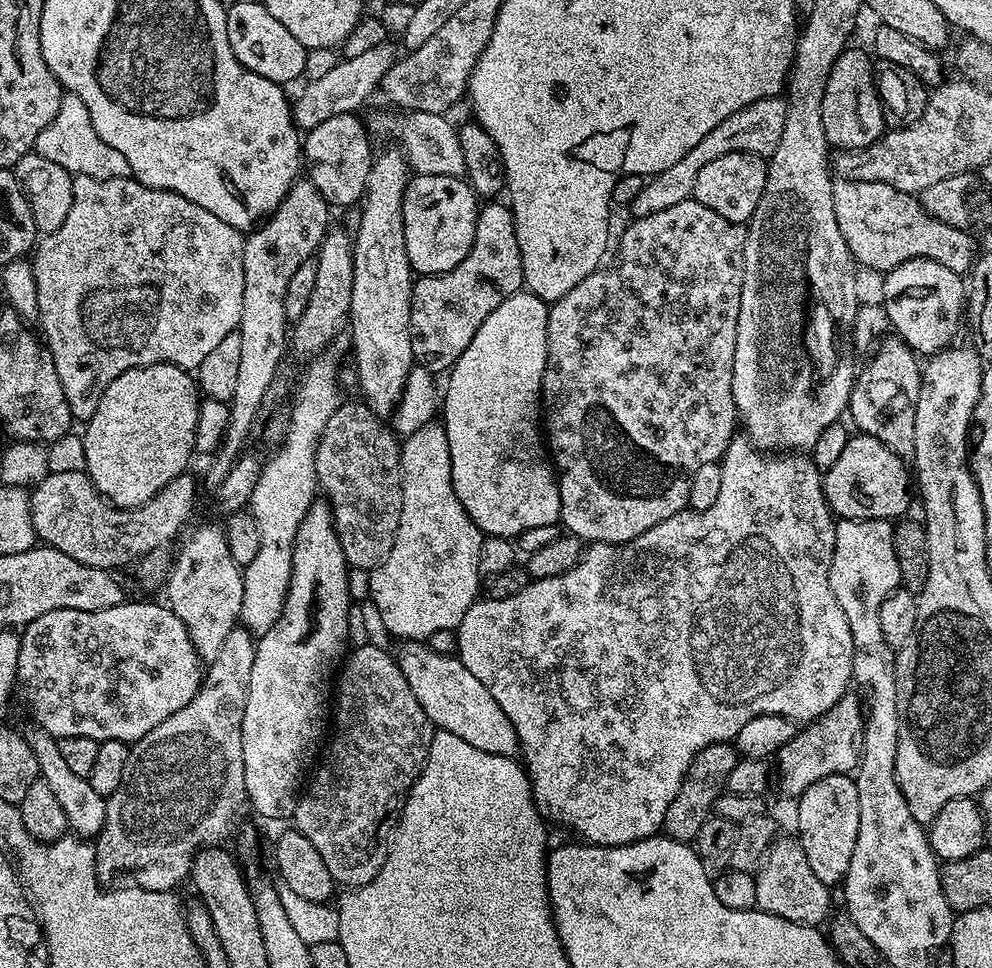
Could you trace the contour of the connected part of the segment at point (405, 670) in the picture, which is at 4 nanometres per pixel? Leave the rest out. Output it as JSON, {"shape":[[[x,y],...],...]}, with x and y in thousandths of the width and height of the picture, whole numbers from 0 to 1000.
{"shape":[[[407,661],[403,670],[398,670],[399,686],[405,692],[405,700],[413,705],[413,714],[421,721],[421,729],[429,742],[443,755],[459,758],[466,767],[490,775],[490,779],[519,782],[524,777],[524,768],[514,742],[506,729],[498,725],[498,717],[466,688],[464,679],[451,674],[439,674],[430,664],[422,661]]]}

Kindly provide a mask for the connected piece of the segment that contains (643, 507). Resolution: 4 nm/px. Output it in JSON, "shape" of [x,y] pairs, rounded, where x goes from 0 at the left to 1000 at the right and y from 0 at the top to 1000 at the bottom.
{"shape":[[[701,205],[683,209],[683,213],[675,213],[671,217],[663,217],[663,221],[640,224],[636,229],[638,231],[625,244],[625,274],[622,277],[610,276],[587,287],[579,300],[553,317],[550,333],[552,369],[544,400],[546,442],[565,501],[564,540],[582,557],[598,562],[630,562],[643,556],[643,552],[651,552],[655,543],[663,543],[663,539],[671,539],[671,535],[691,528],[694,525],[695,492],[704,486],[704,481],[723,478],[734,460],[739,458],[738,445],[744,442],[738,383],[740,357],[744,349],[744,316],[748,308],[753,235],[728,225],[728,221],[720,221],[716,213],[708,213],[708,209]]]}

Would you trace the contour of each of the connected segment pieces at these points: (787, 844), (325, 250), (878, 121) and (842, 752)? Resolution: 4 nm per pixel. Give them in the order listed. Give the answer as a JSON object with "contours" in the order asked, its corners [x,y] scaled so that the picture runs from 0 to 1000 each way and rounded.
{"contours":[[[[783,865],[771,881],[761,906],[761,930],[767,941],[792,948],[793,951],[820,957],[828,956],[828,951],[836,947],[839,940],[838,918],[822,906],[822,902],[814,893],[811,879],[801,865]]],[[[332,239],[317,268],[321,284],[317,300],[313,303],[313,316],[304,320],[304,329],[296,332],[292,339],[293,363],[298,363],[305,370],[321,368],[348,338],[353,320],[353,304],[357,300],[357,267],[352,241],[350,244],[347,240]]],[[[862,48],[852,50],[833,81],[833,93],[829,97],[829,134],[833,134],[833,143],[840,154],[872,153],[893,135],[893,117],[883,92],[881,62],[874,56]]],[[[856,717],[833,733],[826,744],[811,747],[780,782],[780,788],[786,792],[787,816],[797,824],[805,824],[817,812],[821,812],[821,808],[825,808],[825,804],[837,804],[837,800],[853,802],[862,799],[869,779],[872,745],[873,736],[868,720],[866,723],[862,717]]]]}

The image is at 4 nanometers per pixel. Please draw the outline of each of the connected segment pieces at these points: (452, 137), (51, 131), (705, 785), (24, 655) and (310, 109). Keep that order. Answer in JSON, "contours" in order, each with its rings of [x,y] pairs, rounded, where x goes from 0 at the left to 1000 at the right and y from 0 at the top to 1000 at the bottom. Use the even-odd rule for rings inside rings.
{"contours":[[[[391,115],[395,116],[379,116],[375,121],[370,121],[369,131],[380,146],[383,144],[391,145],[387,147],[398,147],[403,156],[407,158],[412,175],[418,181],[468,182],[464,137],[461,129],[459,127],[456,129],[452,125],[451,119],[433,118],[432,116]]],[[[65,95],[61,98],[58,118],[54,118],[54,126],[50,126],[50,130],[46,130],[42,138],[38,138],[34,156],[42,159],[42,163],[48,164],[49,167],[63,171],[63,176],[72,178],[74,182],[90,182],[104,186],[133,182],[131,167],[127,167],[127,163],[123,163],[123,159],[115,155],[115,151],[103,147],[99,134],[95,134],[95,126],[91,126],[91,114],[87,114],[83,101],[73,95]]],[[[737,768],[717,769],[702,780],[683,812],[683,820],[679,820],[679,829],[671,833],[668,863],[677,868],[701,869],[704,857],[708,857],[708,849],[719,842],[722,825],[731,817],[734,801],[740,795],[743,784],[744,778]]],[[[161,624],[111,626],[111,630],[50,630],[19,654],[20,679],[16,697],[28,710],[32,722],[32,740],[39,751],[51,760],[82,760],[100,765],[143,763],[159,746],[183,733],[196,717],[208,694],[202,677],[196,671],[192,655],[173,629]]],[[[388,43],[377,48],[374,52],[369,52],[365,56],[361,56],[357,60],[340,61],[337,72],[332,72],[326,81],[320,83],[310,83],[307,86],[307,91],[303,93],[302,100],[297,100],[294,107],[294,123],[298,126],[299,133],[309,134],[321,130],[321,126],[329,126],[329,122],[337,122],[337,118],[349,118],[350,116],[362,117],[363,111],[374,101],[375,98],[380,98],[385,81],[393,72],[393,68],[399,65],[401,55],[395,43]]]]}

